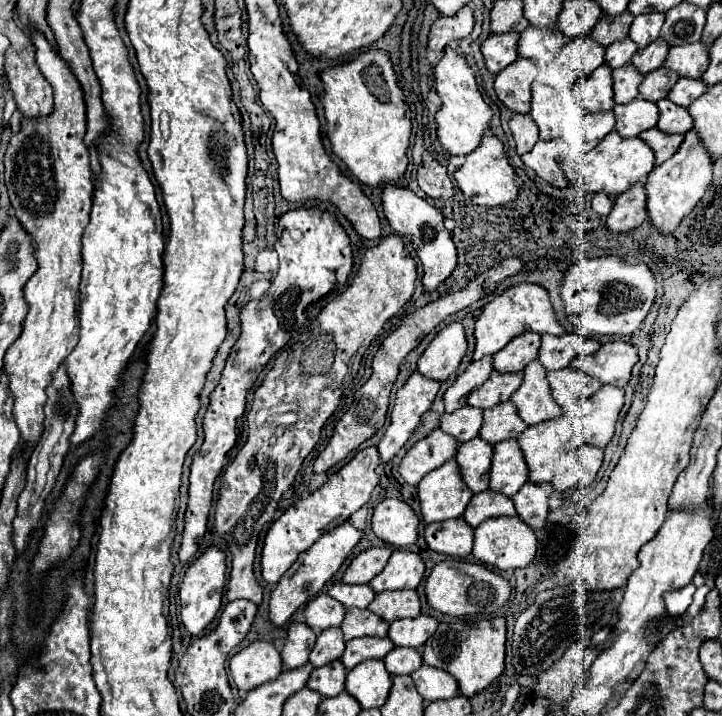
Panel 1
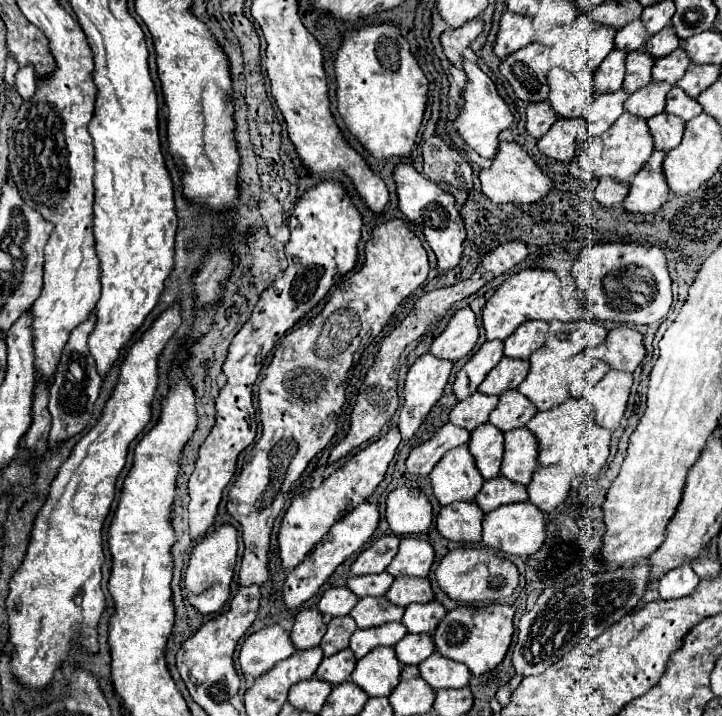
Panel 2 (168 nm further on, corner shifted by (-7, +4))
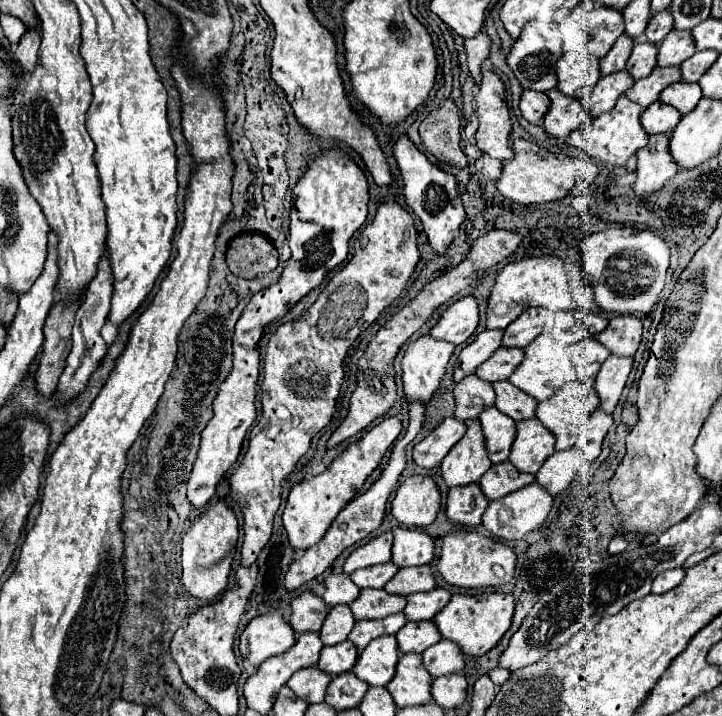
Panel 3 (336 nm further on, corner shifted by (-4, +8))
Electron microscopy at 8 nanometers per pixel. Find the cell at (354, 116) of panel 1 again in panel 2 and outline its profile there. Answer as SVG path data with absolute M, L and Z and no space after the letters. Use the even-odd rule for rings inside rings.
M372 24L348 32L334 60L334 74L338 112L352 138L378 162L408 158L424 118L428 80L398 28Z

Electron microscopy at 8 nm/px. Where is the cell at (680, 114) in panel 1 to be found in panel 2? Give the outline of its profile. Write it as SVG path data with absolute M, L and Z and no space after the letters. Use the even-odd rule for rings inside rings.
M674 86L674 88L668 92L666 112L682 118L684 122L688 122L688 120L696 118L696 116L702 112L702 106L700 106L694 98L690 98L682 88Z

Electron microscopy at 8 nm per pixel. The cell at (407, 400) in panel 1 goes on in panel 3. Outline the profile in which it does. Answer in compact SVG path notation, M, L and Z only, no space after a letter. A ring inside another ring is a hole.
M431 334L409 342L401 360L403 388L407 400L427 402L431 398L431 394L439 388L453 348L453 344L437 340Z

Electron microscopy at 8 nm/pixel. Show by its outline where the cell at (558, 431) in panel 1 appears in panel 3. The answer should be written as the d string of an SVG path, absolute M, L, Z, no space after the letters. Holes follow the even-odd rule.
M567 382L551 398L539 402L535 416L557 438L555 450L571 448L579 436L579 424L599 406L593 384Z

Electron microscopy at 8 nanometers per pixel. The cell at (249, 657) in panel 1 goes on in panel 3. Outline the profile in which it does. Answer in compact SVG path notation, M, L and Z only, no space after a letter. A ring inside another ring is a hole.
M279 610L255 616L241 632L239 650L253 666L287 652L295 644L295 632Z

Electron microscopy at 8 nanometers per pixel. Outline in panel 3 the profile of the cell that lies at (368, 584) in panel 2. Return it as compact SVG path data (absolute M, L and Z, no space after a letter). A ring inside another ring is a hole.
M385 562L385 564L369 566L369 568L363 568L363 570L355 570L351 574L351 580L359 588L383 588L397 570L399 568L393 562Z

